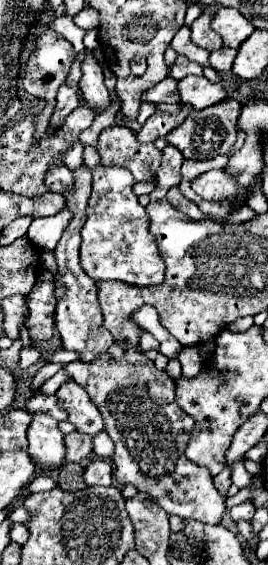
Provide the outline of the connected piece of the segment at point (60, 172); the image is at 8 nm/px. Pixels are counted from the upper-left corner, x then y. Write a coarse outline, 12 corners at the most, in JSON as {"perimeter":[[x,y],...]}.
{"perimeter":[[67,166],[47,170],[45,188],[63,194],[73,184]]}

